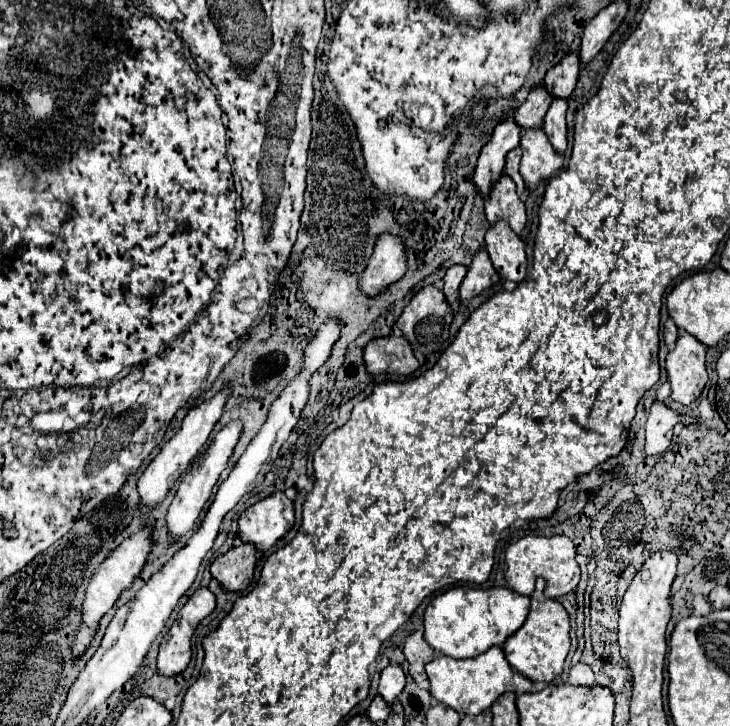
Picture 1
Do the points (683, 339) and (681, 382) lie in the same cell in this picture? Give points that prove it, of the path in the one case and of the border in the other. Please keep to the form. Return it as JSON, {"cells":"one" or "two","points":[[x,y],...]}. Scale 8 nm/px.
{"cells":"one","points":[[689,361]]}

